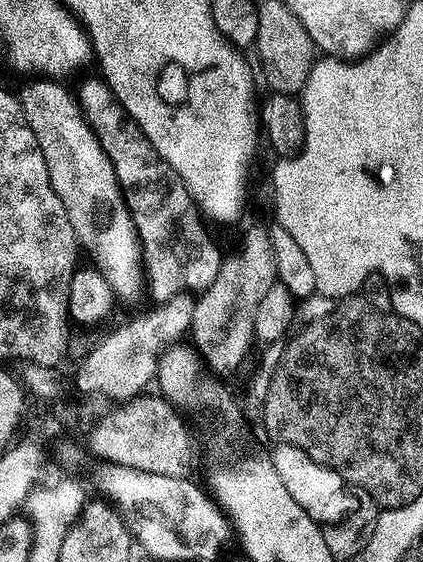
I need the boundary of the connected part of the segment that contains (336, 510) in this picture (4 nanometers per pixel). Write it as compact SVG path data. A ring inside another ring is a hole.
M278 444L276 448L277 450L272 450L271 453L275 471L279 479L283 479L283 487L287 487L288 493L295 498L295 503L299 503L299 507L303 507L303 511L307 511L311 519L315 519L322 526L333 525L358 512L358 494L346 485L339 471L331 471L331 467L315 463L315 459L307 455L307 451L294 445Z

